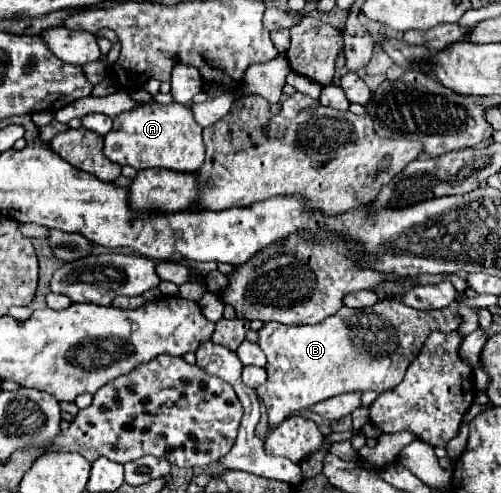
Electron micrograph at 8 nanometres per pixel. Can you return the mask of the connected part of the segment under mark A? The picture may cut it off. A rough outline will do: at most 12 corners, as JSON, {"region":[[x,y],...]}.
{"region":[[138,105],[114,117],[104,155],[134,169],[198,171],[192,109]]}

